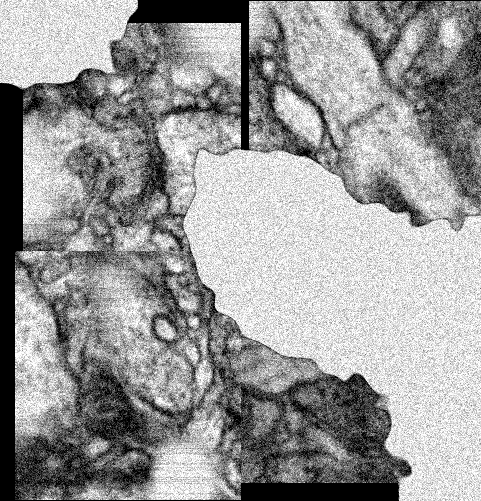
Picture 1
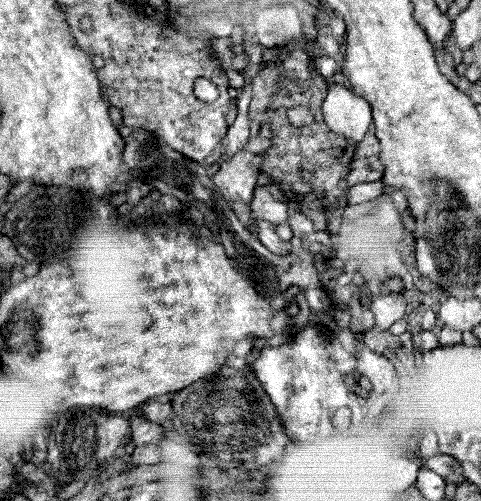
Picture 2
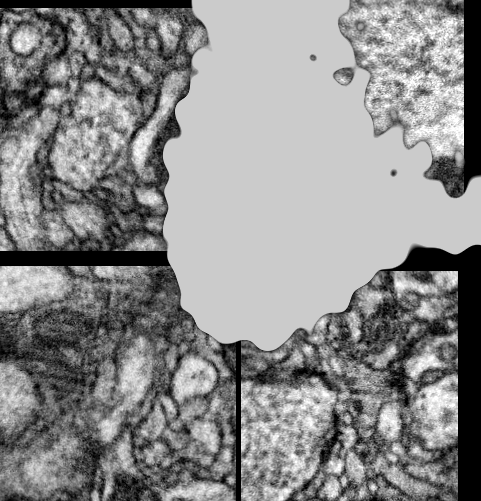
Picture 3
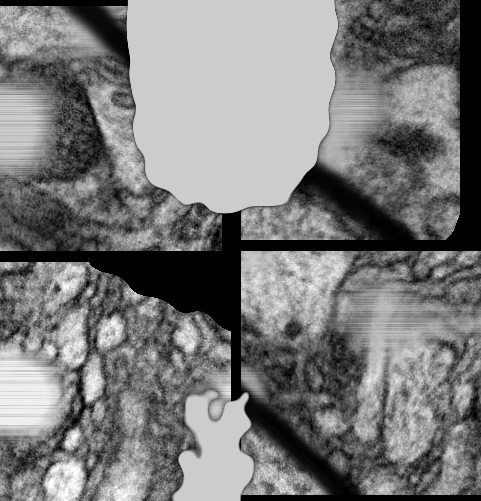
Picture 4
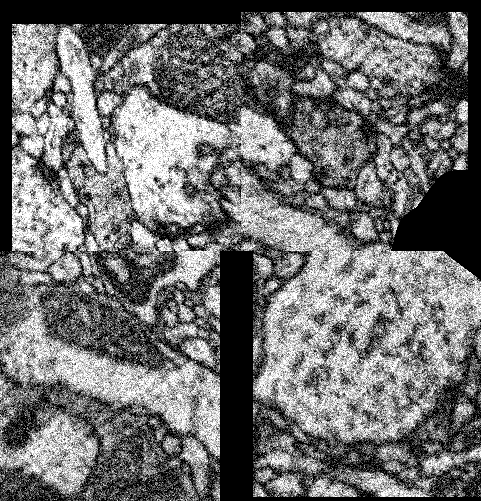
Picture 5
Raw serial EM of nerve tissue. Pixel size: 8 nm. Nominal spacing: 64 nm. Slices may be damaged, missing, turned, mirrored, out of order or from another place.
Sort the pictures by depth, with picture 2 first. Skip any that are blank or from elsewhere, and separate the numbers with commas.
2, 1, 5, 4, 3

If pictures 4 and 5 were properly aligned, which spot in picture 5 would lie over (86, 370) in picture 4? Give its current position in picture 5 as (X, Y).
(350, 198)

